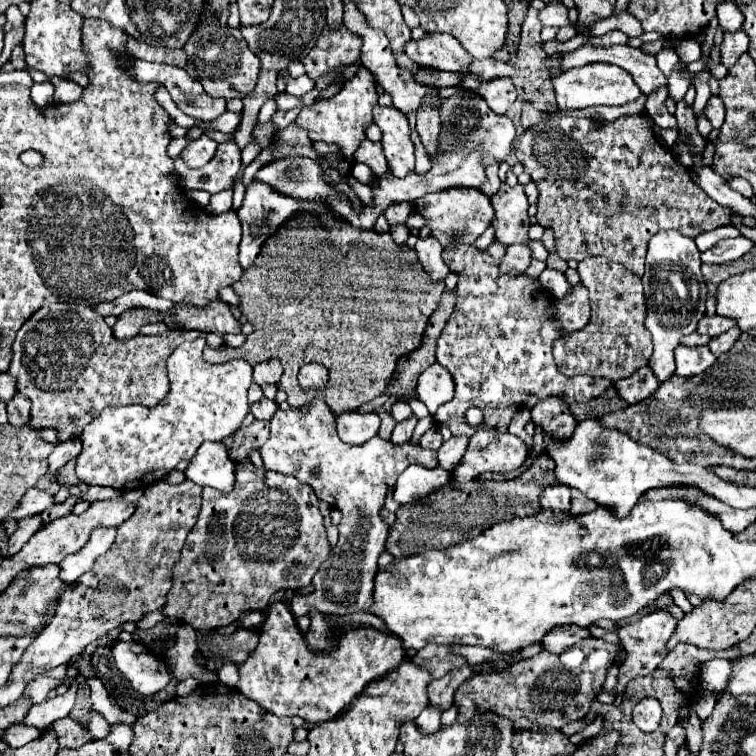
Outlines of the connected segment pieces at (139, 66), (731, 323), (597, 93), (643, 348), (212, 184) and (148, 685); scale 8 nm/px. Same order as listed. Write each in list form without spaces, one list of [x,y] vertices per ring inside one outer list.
[[[114,55],[114,59],[126,69],[126,73],[136,81],[136,83],[156,83],[156,85],[164,85],[174,103],[178,105],[180,111],[184,111],[186,115],[190,117],[196,117],[196,119],[202,119],[202,121],[214,121],[216,117],[220,117],[224,111],[226,111],[226,99],[222,97],[210,97],[204,87],[200,85],[200,81],[192,79],[184,69],[180,67],[174,67],[174,65],[166,65],[166,63],[152,63],[152,61],[142,61],[142,59],[136,59],[136,57],[124,57],[124,55]]]
[[[714,315],[714,317],[704,317],[698,325],[698,333],[702,335],[710,335],[710,337],[716,337],[732,327],[738,327],[738,323],[730,317],[720,317],[720,315]]]
[[[592,63],[568,69],[560,77],[556,77],[556,81],[552,81],[552,89],[556,93],[560,109],[584,109],[592,105],[624,105],[636,101],[642,95],[634,77],[626,69],[612,63]]]
[[[588,257],[586,261],[580,261],[578,273],[580,281],[590,291],[592,317],[584,329],[554,341],[554,361],[566,377],[592,375],[616,383],[648,365],[652,355],[652,337],[644,325],[648,311],[642,281],[624,265],[606,257]]]
[[[228,139],[224,143],[218,143],[218,149],[212,157],[212,161],[200,169],[188,169],[178,159],[174,161],[176,169],[184,173],[188,181],[188,189],[204,189],[208,193],[218,193],[222,189],[232,187],[234,177],[240,171],[240,147],[234,139]]]
[[[118,641],[112,647],[118,671],[140,695],[154,695],[170,683],[168,665],[152,655],[142,643]]]

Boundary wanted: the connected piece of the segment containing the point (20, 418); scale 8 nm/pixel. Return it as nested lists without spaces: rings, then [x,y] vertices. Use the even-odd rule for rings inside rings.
[[[16,393],[8,403],[8,421],[14,425],[22,425],[28,419],[30,419],[30,401],[22,393]]]

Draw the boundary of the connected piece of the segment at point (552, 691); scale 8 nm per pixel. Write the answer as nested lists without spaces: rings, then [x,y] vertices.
[[[588,637],[560,655],[540,651],[538,655],[518,661],[504,671],[490,675],[478,673],[464,681],[454,695],[454,703],[460,707],[458,721],[472,717],[472,705],[478,711],[496,709],[496,713],[504,713],[504,717],[512,719],[526,715],[532,717],[532,721],[536,721],[538,725],[548,725],[554,729],[560,729],[574,719],[582,719],[590,709],[590,701],[602,689],[606,669],[616,659],[618,647],[620,643],[608,643],[604,639]]]

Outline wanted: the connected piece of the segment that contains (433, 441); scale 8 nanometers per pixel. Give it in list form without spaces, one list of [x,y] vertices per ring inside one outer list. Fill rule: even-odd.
[[[434,425],[432,429],[428,429],[422,437],[420,437],[420,447],[426,447],[426,449],[432,449],[432,451],[438,451],[442,445],[442,435],[440,435],[440,429]]]

